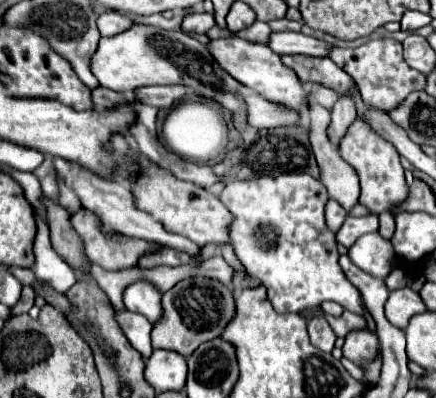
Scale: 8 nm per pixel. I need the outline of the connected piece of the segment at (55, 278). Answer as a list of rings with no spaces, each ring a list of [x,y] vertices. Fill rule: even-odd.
[[[37,219],[37,241],[35,241],[35,273],[45,279],[47,283],[51,283],[57,291],[69,291],[75,285],[75,273],[73,269],[53,251],[51,241],[49,241],[49,227],[39,219]]]

